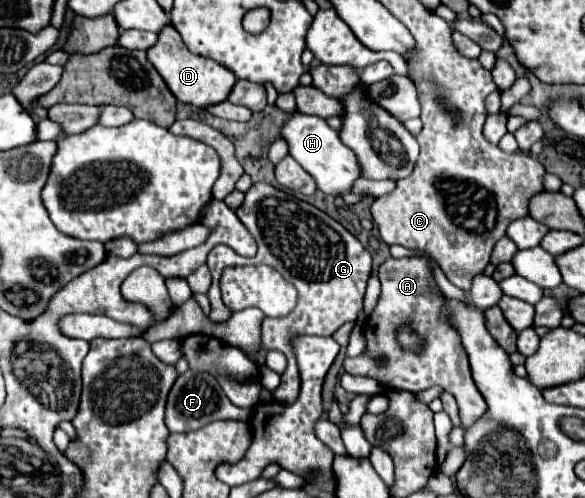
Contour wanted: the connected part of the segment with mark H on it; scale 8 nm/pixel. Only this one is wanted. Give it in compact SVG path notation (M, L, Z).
M293 111L289 119L281 125L281 137L289 145L289 155L315 179L317 189L321 189L327 195L339 195L347 193L357 177L361 177L361 171L357 167L355 153L345 147L339 139L339 133L327 125L323 117L307 115L303 111Z

